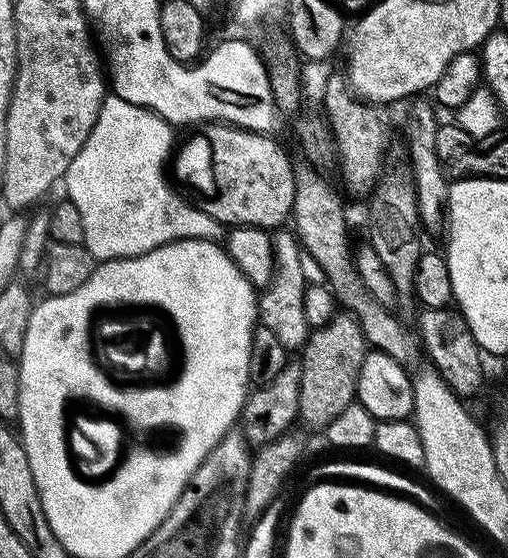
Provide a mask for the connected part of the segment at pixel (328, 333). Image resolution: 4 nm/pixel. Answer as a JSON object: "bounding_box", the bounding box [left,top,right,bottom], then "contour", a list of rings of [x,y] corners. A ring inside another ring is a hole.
{"bounding_box":[298,311,370,431],"contour":[[[347,311],[337,312],[320,329],[309,332],[308,341],[304,344],[302,356],[304,361],[300,365],[302,375],[302,387],[298,391],[298,407],[300,408],[299,420],[305,421],[312,429],[323,431],[341,411],[346,411],[356,401],[356,388],[358,387],[358,371],[362,371],[362,363],[370,352],[368,341],[362,335],[362,327],[356,322],[355,317]]]}

